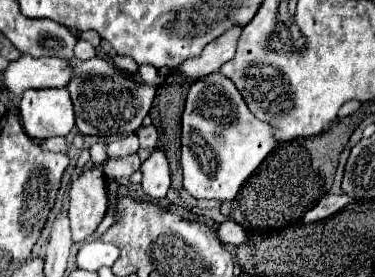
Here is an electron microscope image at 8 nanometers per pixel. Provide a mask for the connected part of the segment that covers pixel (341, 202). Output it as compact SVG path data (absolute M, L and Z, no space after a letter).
M327 194L315 208L311 208L311 210L305 212L303 220L305 220L305 222L323 220L323 218L335 214L337 210L345 208L349 202L351 202L351 196L349 196L349 194Z

